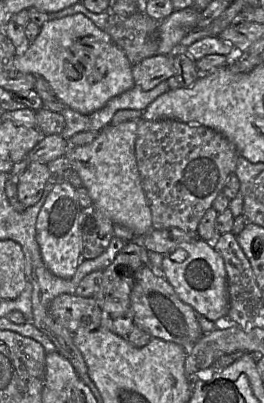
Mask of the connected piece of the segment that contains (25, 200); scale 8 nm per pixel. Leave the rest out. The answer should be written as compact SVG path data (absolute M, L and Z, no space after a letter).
M37 161L28 165L17 184L18 199L26 208L40 200L48 178L47 163Z

